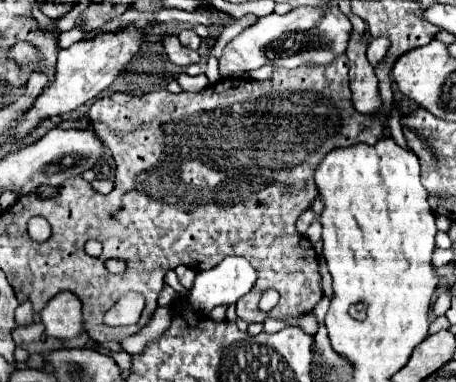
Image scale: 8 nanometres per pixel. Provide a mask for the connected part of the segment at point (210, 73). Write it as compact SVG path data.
M209 53L209 63L207 63L207 78L209 79L210 84L214 84L220 80L219 77L219 61L215 55Z

